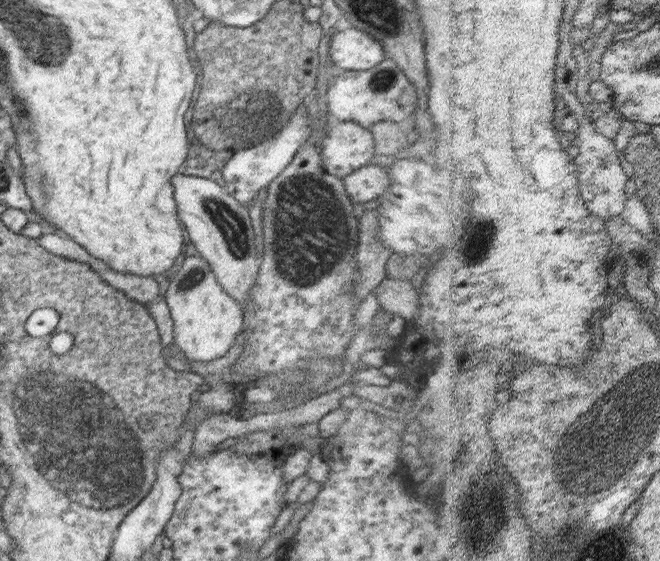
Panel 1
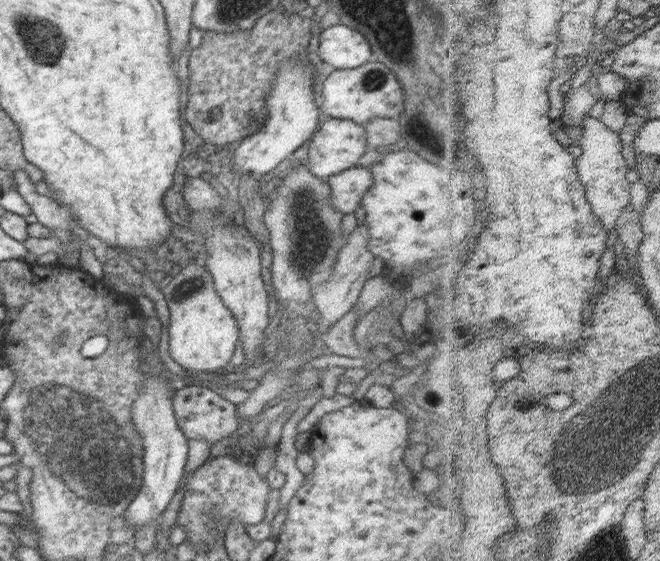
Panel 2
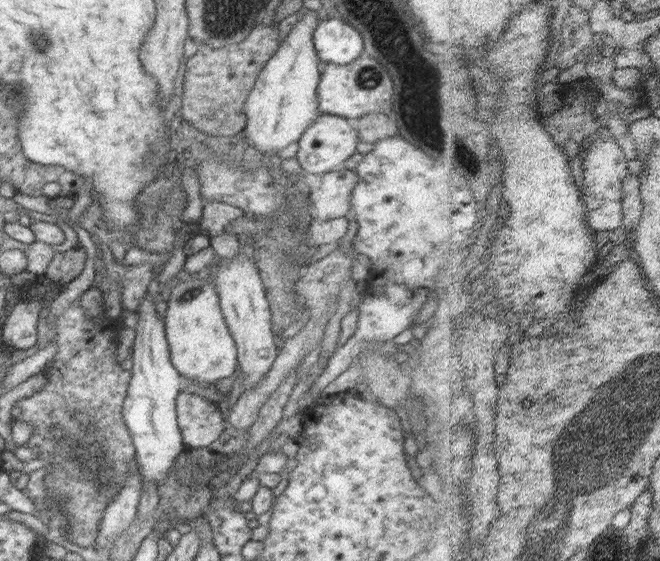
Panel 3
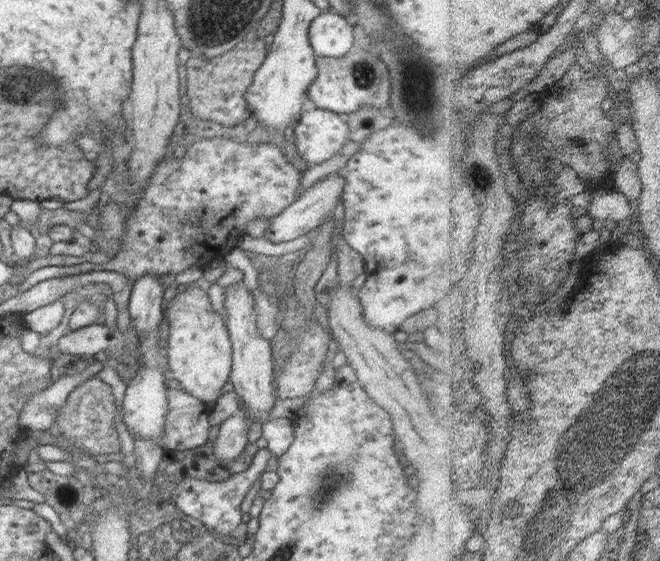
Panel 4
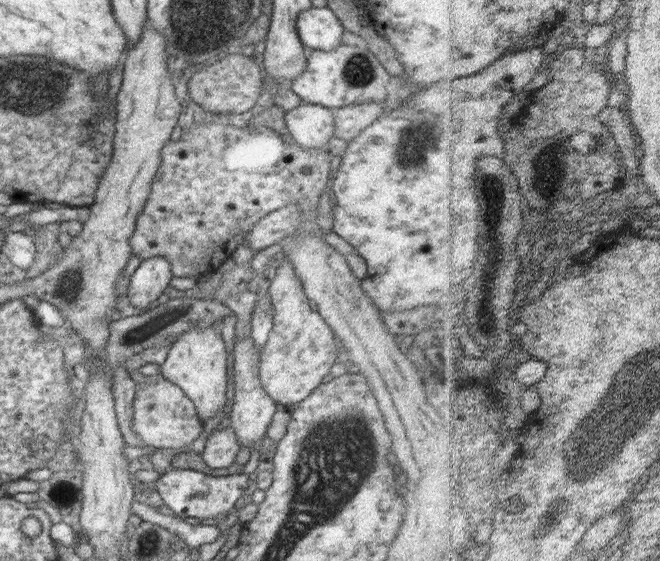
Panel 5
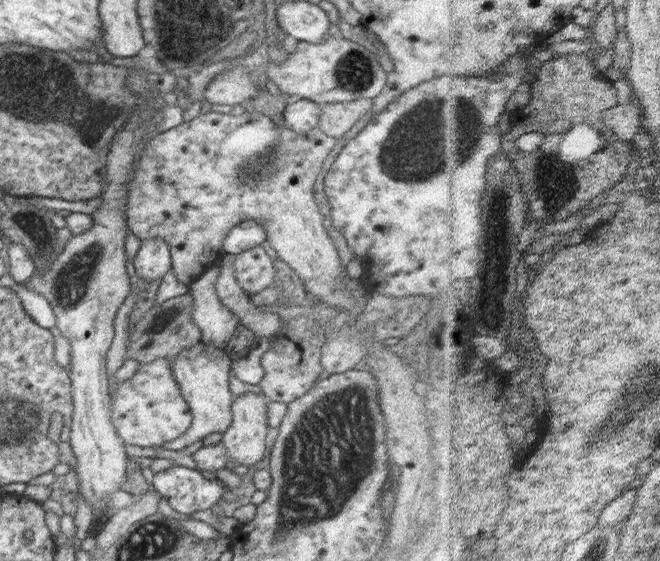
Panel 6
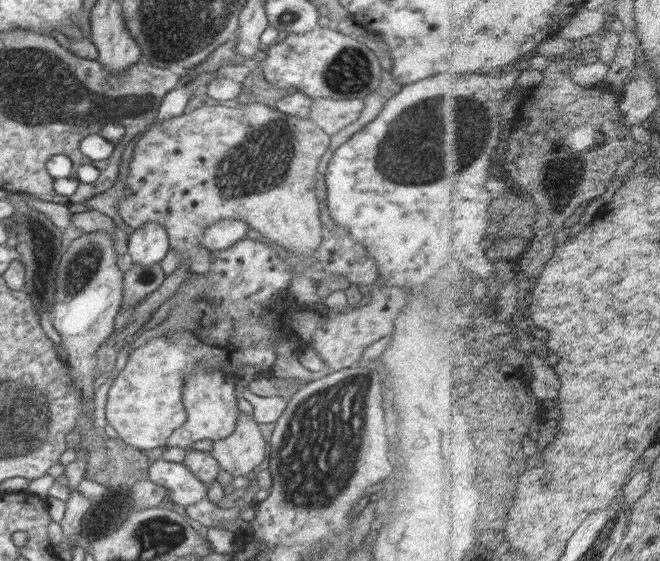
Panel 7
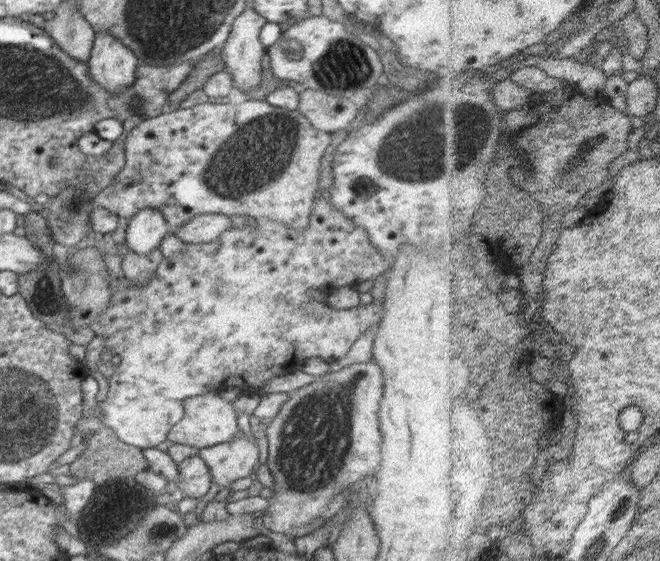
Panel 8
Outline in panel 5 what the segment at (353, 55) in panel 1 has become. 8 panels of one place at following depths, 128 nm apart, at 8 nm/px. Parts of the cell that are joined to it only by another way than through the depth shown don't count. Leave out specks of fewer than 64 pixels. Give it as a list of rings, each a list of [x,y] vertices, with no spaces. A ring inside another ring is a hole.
[[[310,7],[298,13],[296,32],[306,49],[334,51],[342,44],[344,31],[330,7]]]

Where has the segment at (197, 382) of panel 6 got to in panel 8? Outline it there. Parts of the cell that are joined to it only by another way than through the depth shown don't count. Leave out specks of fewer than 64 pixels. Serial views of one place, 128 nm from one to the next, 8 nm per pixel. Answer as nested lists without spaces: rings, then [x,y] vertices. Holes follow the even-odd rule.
[[[221,389],[206,392],[206,395],[191,396],[183,400],[184,416],[170,427],[167,439],[176,444],[186,444],[194,448],[208,448],[216,444],[228,443],[240,431],[236,420],[234,404],[222,397]]]

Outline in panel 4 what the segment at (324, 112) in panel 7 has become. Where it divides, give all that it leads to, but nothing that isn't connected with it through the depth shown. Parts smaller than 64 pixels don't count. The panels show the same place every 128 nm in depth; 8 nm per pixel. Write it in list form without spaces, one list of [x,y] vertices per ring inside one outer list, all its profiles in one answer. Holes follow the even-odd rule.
[[[368,106],[366,108],[358,109],[351,114],[346,114],[346,122],[349,124],[350,130],[350,141],[361,142],[374,131],[384,129],[394,122],[395,118],[390,118],[382,112],[382,107],[379,106]]]

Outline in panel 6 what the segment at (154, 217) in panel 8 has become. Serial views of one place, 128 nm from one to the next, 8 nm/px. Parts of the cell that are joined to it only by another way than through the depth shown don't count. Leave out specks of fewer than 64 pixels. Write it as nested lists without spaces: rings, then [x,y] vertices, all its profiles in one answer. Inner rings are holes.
[[[162,238],[143,240],[134,260],[136,277],[142,282],[150,283],[161,279],[171,268],[171,251]]]

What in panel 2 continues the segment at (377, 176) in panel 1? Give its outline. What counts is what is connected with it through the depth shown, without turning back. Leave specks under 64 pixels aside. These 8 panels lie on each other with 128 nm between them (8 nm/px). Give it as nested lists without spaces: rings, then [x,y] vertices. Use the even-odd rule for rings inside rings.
[[[354,166],[328,177],[330,202],[347,214],[360,207],[360,199],[372,187],[374,176],[368,167]]]

